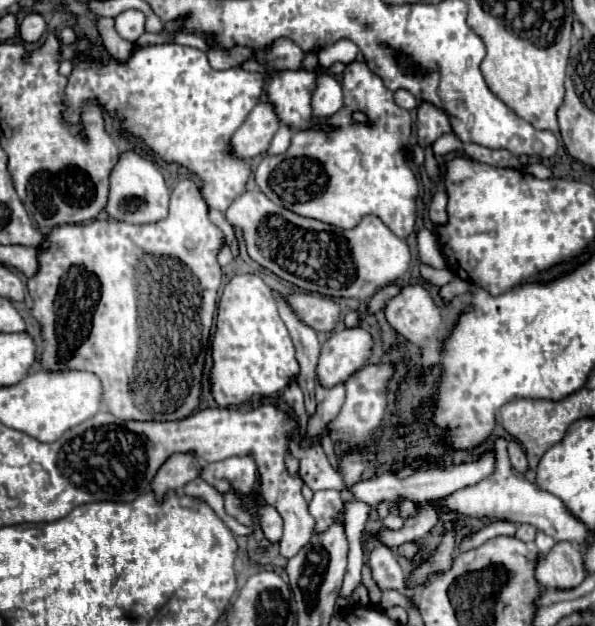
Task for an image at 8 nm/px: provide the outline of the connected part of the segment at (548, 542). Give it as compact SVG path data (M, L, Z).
M537 533L537 539L535 539L535 545L537 545L537 549L539 549L539 553L549 553L553 547L555 547L555 541L549 537L549 535L545 535L545 533Z

